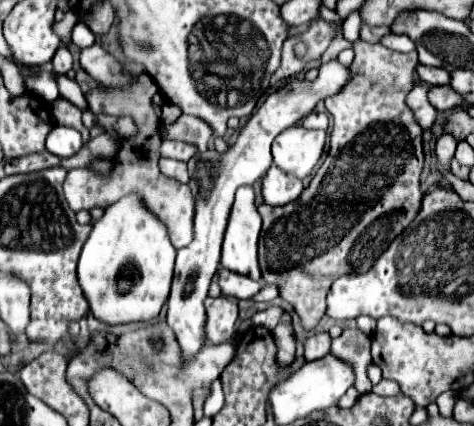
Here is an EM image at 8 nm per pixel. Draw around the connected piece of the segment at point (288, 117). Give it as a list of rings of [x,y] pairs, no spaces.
[[[330,60],[330,62],[324,62],[320,66],[320,74],[316,80],[292,80],[288,82],[284,88],[272,92],[264,104],[252,114],[252,118],[246,122],[246,126],[238,132],[238,138],[234,144],[228,146],[228,150],[224,154],[216,154],[216,150],[208,150],[208,152],[214,152],[212,156],[210,154],[204,154],[204,156],[194,156],[190,162],[188,162],[188,172],[190,172],[190,190],[192,190],[192,196],[196,200],[196,208],[194,208],[194,238],[188,246],[180,248],[178,250],[178,256],[176,256],[176,270],[174,270],[174,282],[172,282],[172,292],[170,292],[170,298],[168,298],[168,326],[174,330],[176,334],[176,340],[182,348],[182,356],[184,360],[190,360],[194,358],[194,354],[200,352],[200,348],[204,346],[204,320],[206,320],[206,312],[204,312],[204,298],[208,296],[208,286],[220,266],[220,246],[222,246],[222,238],[224,238],[224,232],[226,232],[226,226],[228,226],[228,216],[230,216],[230,210],[232,210],[232,202],[234,202],[234,192],[240,188],[240,186],[248,186],[248,184],[254,184],[258,178],[262,178],[266,174],[266,170],[272,166],[272,154],[270,154],[270,146],[274,142],[274,138],[284,132],[286,128],[294,126],[296,122],[300,122],[304,116],[308,116],[318,102],[338,94],[352,78],[352,72],[348,66],[342,66],[338,60]]]

